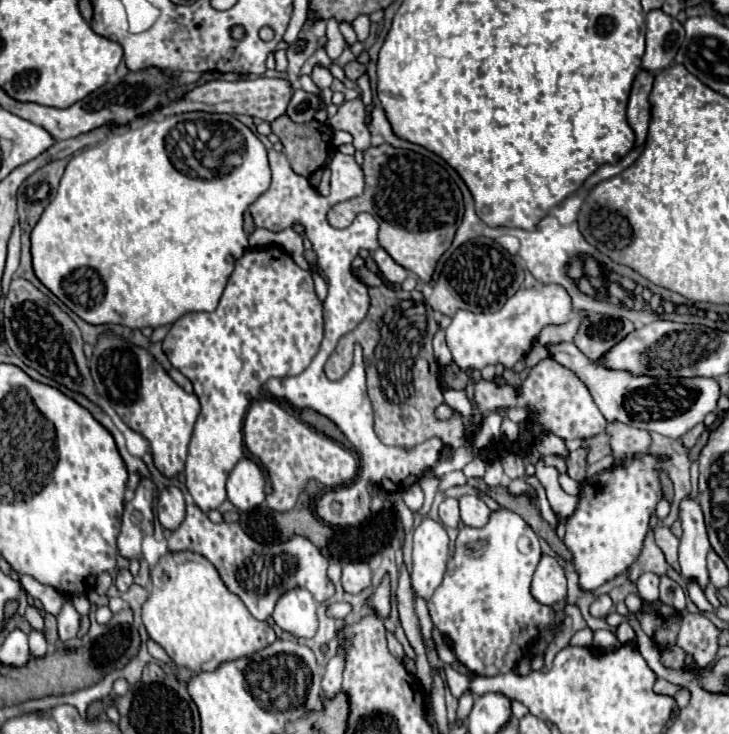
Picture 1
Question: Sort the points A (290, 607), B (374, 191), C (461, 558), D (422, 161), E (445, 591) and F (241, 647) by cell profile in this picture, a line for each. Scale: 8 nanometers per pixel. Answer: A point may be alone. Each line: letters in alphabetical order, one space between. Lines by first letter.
A
B D
C E
F

